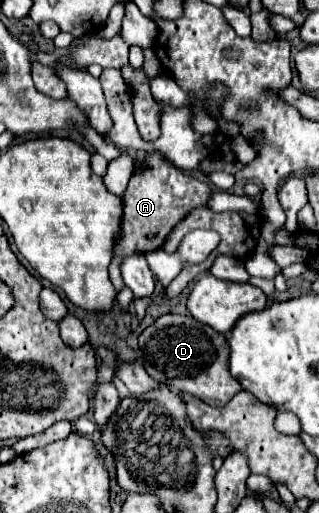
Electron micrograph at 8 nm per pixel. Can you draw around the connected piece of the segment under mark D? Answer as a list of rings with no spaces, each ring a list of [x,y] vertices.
[[[165,314],[157,318],[141,332],[139,350],[143,354],[143,366],[151,378],[177,392],[193,394],[209,406],[221,408],[243,390],[229,374],[229,344],[225,334],[199,324],[191,314]]]

